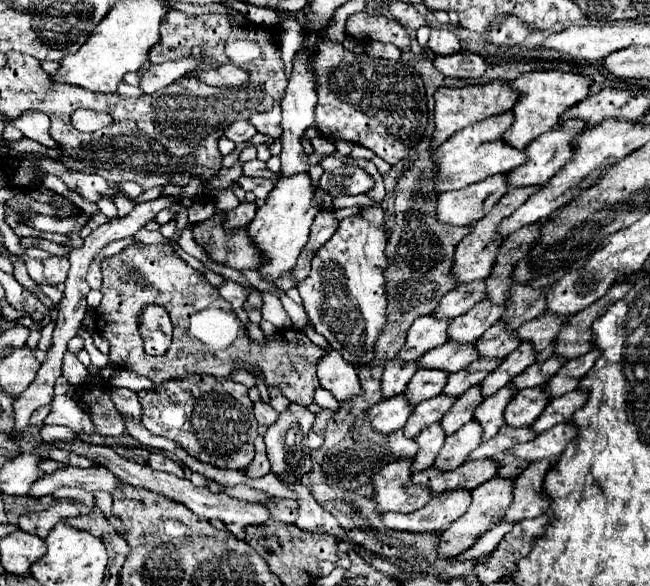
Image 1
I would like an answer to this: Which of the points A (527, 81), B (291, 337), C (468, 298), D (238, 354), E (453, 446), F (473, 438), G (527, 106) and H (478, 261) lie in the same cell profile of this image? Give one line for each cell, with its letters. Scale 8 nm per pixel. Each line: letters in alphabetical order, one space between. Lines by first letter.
A G
B D
C
E F
H

